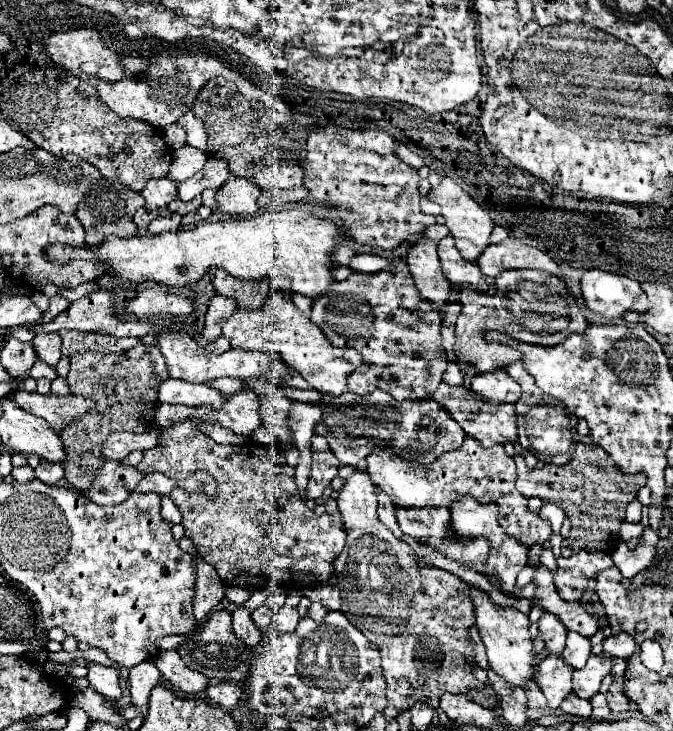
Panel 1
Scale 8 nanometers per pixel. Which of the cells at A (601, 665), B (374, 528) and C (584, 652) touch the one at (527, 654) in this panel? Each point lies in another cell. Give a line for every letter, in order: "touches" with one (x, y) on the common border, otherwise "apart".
A: apart
B: touches (473, 605)
C: apart

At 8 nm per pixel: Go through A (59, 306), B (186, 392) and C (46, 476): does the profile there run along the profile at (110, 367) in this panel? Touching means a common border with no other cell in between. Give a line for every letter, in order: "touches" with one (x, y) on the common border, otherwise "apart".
A: apart
B: touches (159, 388)
C: touches (63, 474)

